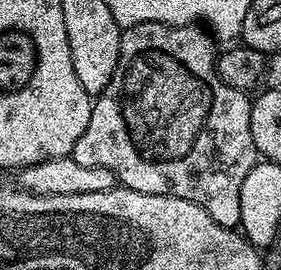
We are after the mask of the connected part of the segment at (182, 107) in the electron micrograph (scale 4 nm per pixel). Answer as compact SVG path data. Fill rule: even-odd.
M139 23L127 28L120 36L120 60L116 66L116 72L112 74L110 85L106 85L106 89L95 96L90 113L90 125L86 125L86 133L82 133L82 137L78 137L70 158L78 161L78 165L110 169L110 173L116 175L119 186L129 187L130 190L143 195L173 195L179 199L196 203L202 209L206 209L206 213L210 213L210 217L214 217L214 221L218 221L218 225L235 228L240 222L242 181L246 181L246 173L250 173L250 169L256 167L258 152L254 145L254 137L250 133L252 99L245 92L230 89L230 85L226 85L220 80L216 72L218 47L215 45L217 46L213 36L200 25L171 27L168 23Z

